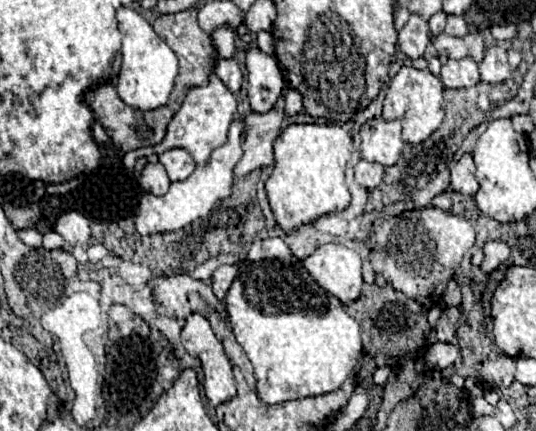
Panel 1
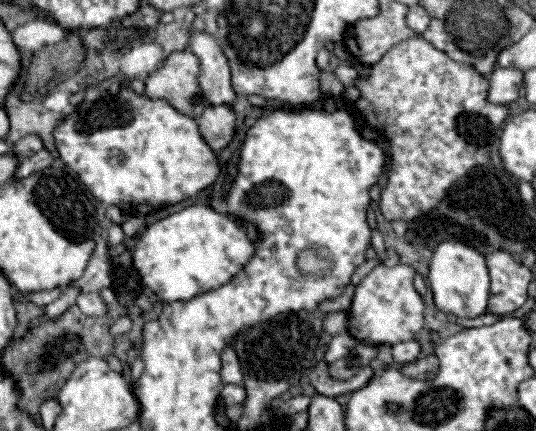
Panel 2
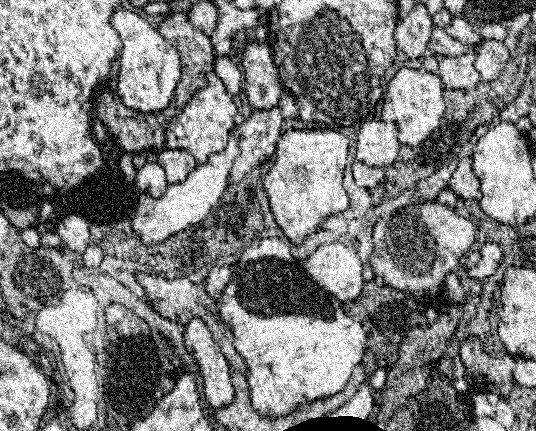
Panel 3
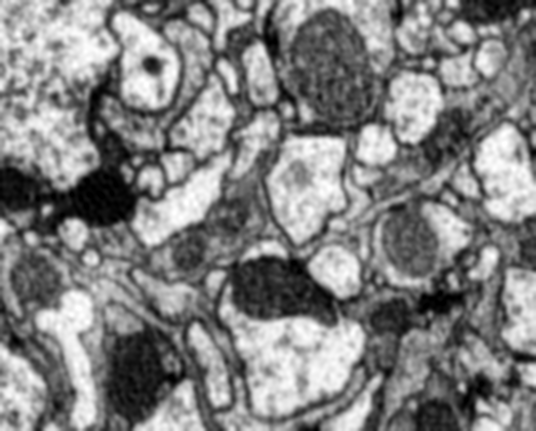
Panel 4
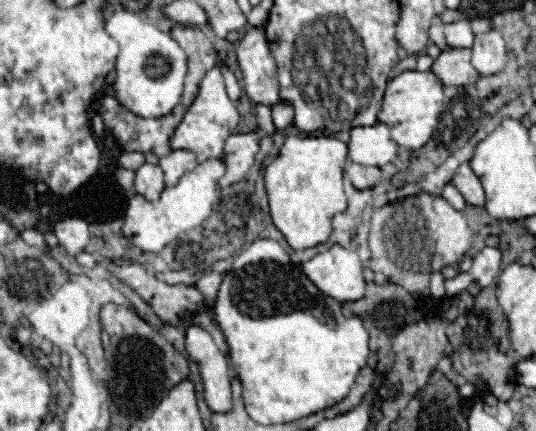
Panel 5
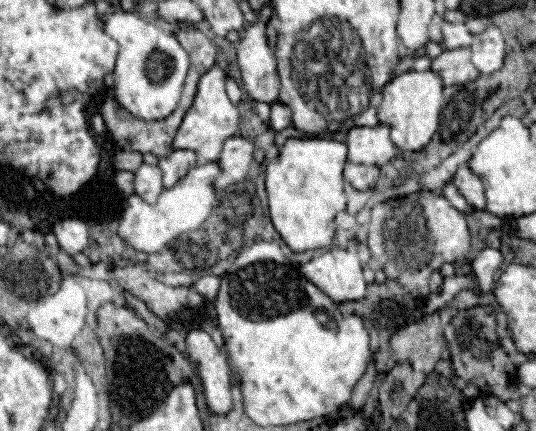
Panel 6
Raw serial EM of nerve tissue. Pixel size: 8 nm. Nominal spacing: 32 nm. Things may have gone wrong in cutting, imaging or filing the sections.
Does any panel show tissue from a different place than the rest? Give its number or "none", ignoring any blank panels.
2

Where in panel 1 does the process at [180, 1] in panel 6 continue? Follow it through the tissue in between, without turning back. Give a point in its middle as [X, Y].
[213, 15]

